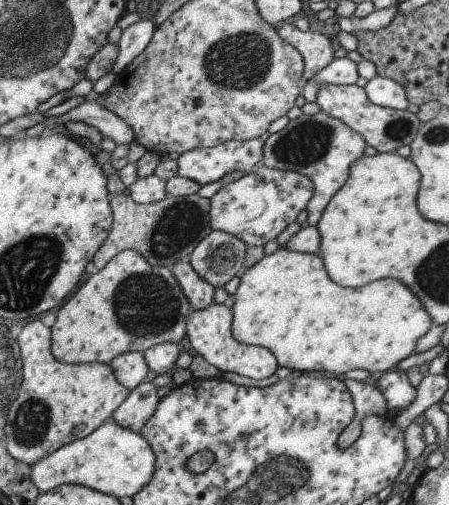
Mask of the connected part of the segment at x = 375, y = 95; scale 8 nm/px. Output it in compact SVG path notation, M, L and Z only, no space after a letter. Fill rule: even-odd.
M373 76L365 83L367 99L375 105L396 110L407 109L407 98L402 85L388 77Z

